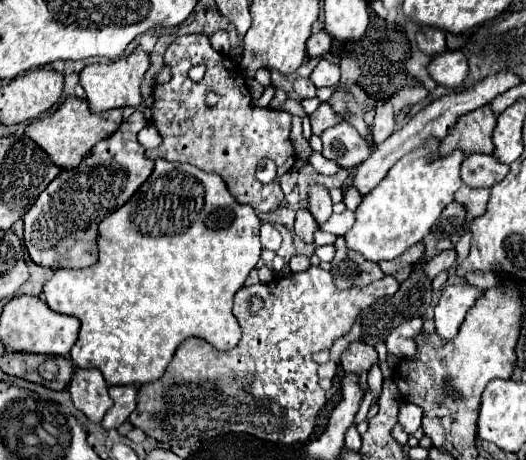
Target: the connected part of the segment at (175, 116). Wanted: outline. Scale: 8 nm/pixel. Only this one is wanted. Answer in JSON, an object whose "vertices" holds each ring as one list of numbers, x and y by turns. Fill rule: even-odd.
{"vertices":[[204,33,176,37,166,49,164,63,170,65,172,79,154,87,152,105,152,121,164,141,160,147,146,151,146,155,150,159,164,157,166,161,190,163,206,173,216,173,224,179,228,191,238,203,252,205,256,213,274,211,284,201,284,193,278,181,260,185,256,179,256,165,264,157,272,159,276,163,278,177,292,169,296,161,296,153,290,141,292,115,276,109,256,107,242,73,236,73,238,67,222,53,214,51,208,35],[194,65,206,67,206,75,198,83,190,81,188,77,188,71],[208,91,220,93,216,107,204,105]]}

